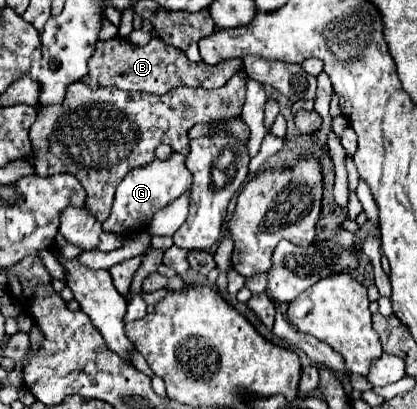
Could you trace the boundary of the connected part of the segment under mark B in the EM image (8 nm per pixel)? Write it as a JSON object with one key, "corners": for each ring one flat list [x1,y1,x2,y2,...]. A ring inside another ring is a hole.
{"corners":[[116,36,106,42,98,42,94,48,94,54,90,58,90,68,86,78,82,78,88,86,110,86,120,90,136,90,136,92,148,92,148,94,166,94,172,88,178,86,200,86,200,88,220,88,224,86,240,68,240,58,222,60,220,64,204,64,204,62,190,62,184,52,178,48,172,48,164,44,160,38,150,40,146,46,132,46,126,38]]}

